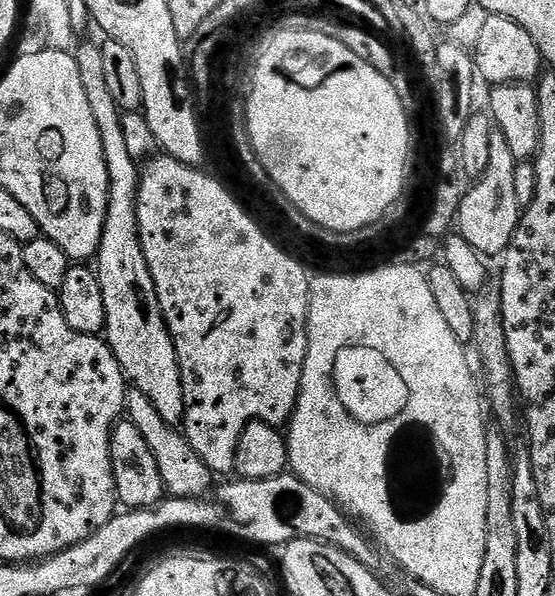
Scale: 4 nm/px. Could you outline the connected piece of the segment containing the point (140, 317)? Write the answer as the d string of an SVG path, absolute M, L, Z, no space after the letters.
M79 42L73 56L80 69L80 82L84 85L88 105L92 108L92 118L96 121L96 130L100 132L100 141L104 145L104 161L108 165L108 209L96 256L100 290L104 293L104 338L110 344L116 361L120 361L129 386L144 393L144 397L152 401L152 409L156 409L156 413L160 413L160 417L164 417L170 427L181 428L184 421L184 389L180 365L170 330L166 328L162 316L160 301L156 297L156 285L140 245L136 217L140 164L132 161L132 156L128 154L122 124L124 112L116 105L112 92L108 90L101 46L97 42Z

